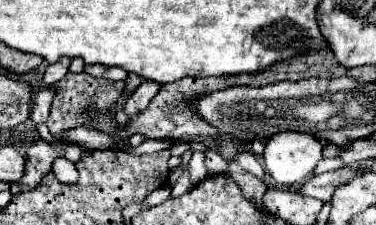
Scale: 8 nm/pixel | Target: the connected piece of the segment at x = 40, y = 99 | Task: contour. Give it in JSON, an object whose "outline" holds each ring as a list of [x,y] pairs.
{"outline":[[[43,87],[37,95],[35,95],[35,105],[33,105],[33,113],[31,113],[31,121],[33,121],[33,129],[41,123],[47,121],[49,117],[49,107],[51,107],[51,87]]]}

